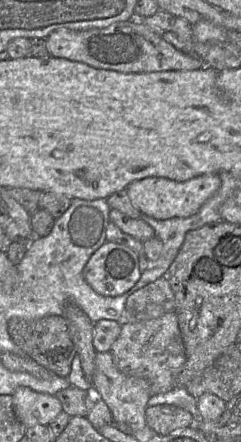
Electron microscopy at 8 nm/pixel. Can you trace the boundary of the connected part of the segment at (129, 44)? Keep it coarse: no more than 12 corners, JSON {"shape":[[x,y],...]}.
{"shape":[[142,24],[60,28],[51,56],[123,73],[204,66]]}

